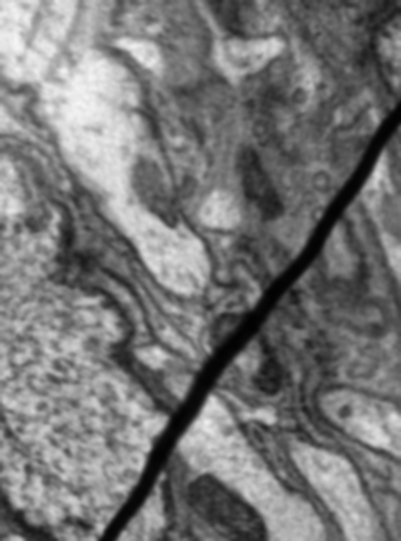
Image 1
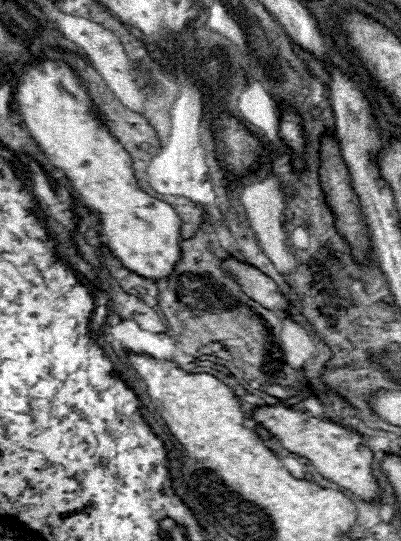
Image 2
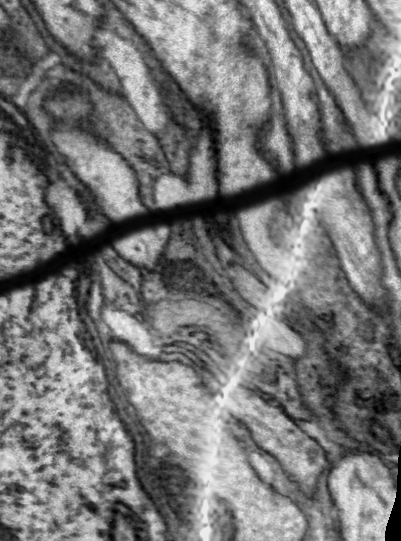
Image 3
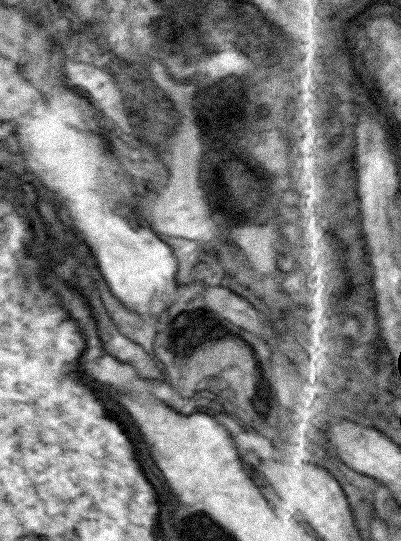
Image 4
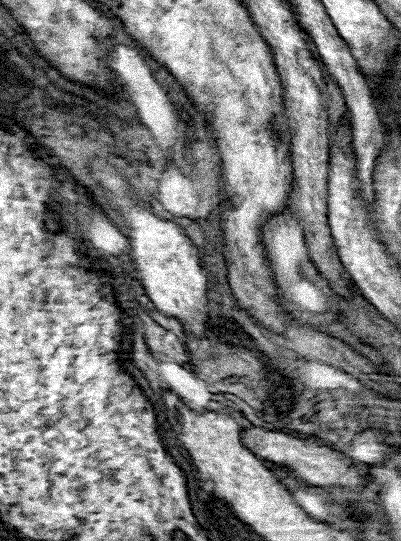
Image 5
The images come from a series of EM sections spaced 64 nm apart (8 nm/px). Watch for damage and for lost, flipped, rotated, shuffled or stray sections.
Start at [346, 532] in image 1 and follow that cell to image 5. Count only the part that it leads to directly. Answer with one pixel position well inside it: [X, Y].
[324, 468]

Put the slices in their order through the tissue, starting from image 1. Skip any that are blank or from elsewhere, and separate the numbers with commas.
1, 4, 2, 3, 5

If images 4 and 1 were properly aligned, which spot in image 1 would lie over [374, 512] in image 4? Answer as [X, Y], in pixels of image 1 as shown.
[388, 486]

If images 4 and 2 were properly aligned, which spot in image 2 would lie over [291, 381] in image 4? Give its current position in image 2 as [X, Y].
[302, 342]

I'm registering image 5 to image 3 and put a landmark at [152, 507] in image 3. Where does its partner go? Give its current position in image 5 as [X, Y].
[206, 537]

